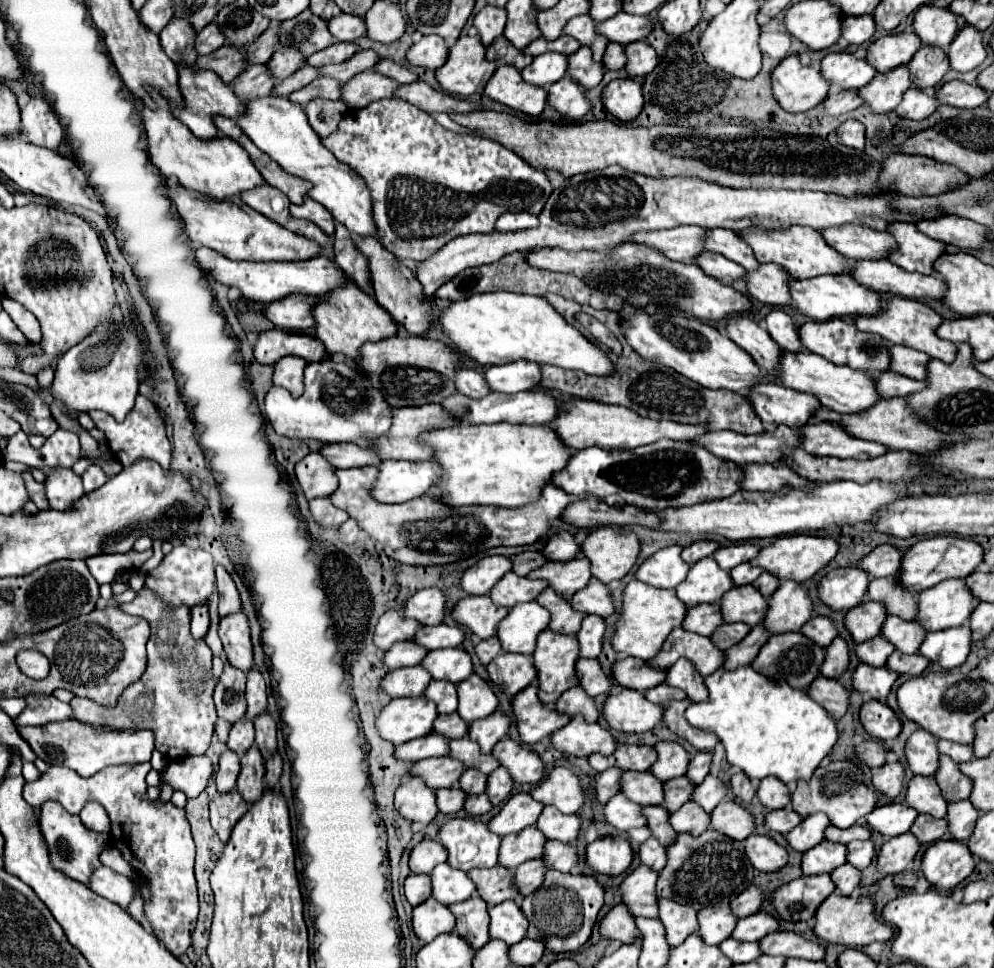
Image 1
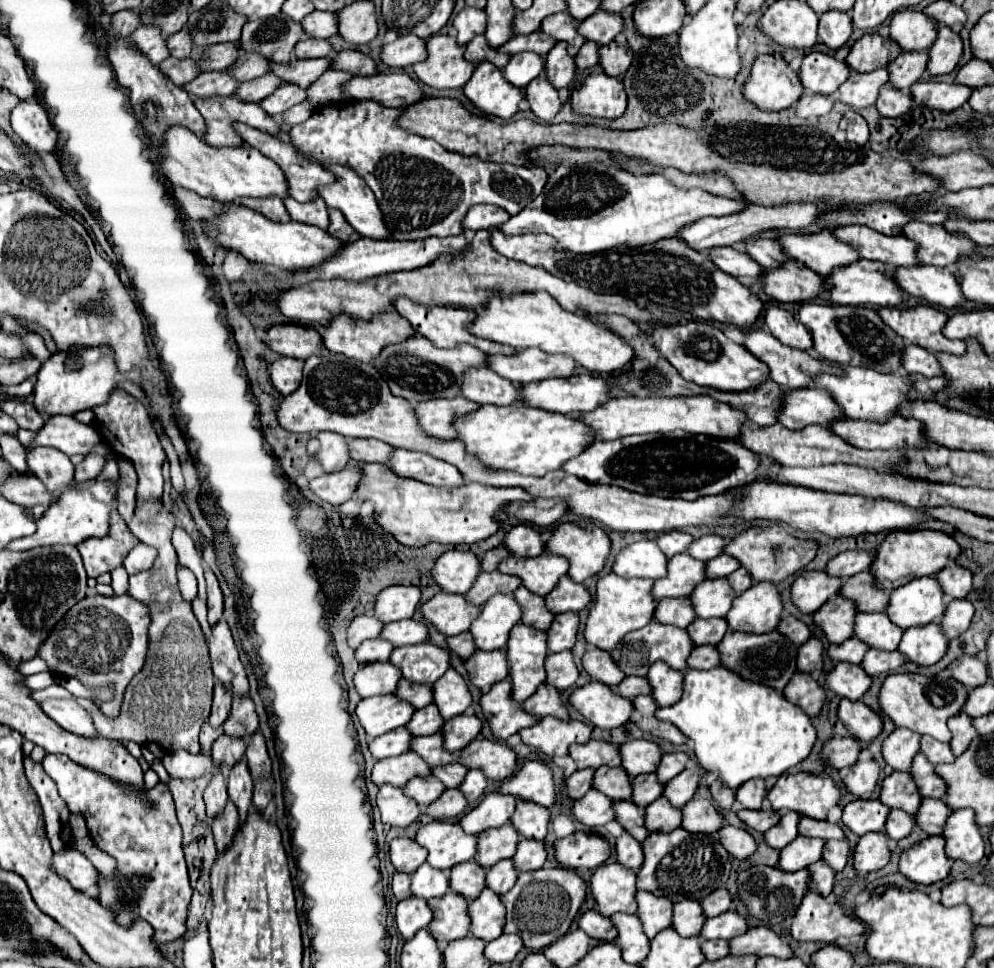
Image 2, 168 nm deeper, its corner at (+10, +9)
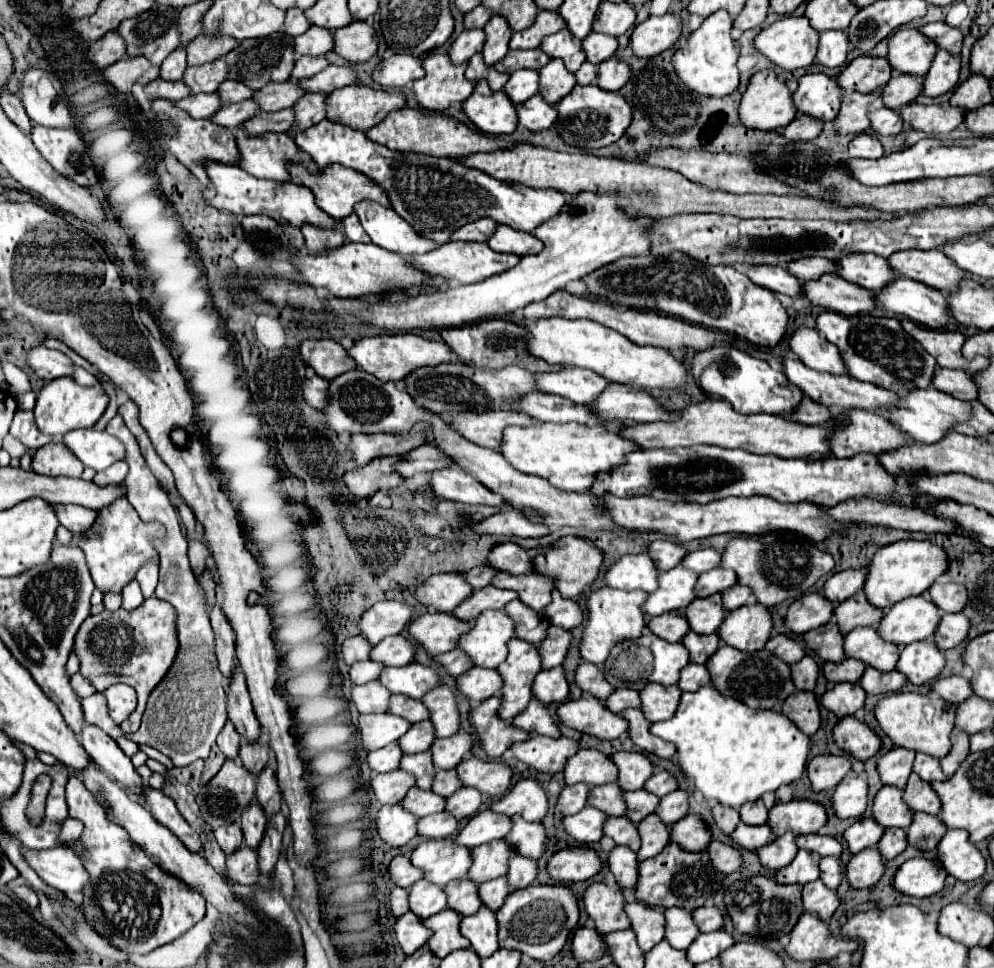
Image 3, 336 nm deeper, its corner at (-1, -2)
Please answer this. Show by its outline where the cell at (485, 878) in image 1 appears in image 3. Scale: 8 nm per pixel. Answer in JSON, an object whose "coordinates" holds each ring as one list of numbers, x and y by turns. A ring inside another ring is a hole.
{"coordinates":[[458,879,444,887,444,893,448,897,448,907,452,907,458,915,472,915,480,909,480,899,476,893,476,885,470,879]]}

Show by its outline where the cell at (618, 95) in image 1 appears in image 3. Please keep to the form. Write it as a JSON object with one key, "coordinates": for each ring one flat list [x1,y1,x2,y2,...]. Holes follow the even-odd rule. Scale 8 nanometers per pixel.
{"coordinates":[[576,85,568,97,556,103,556,111,558,119,554,127,558,129,564,143,586,153,616,143,632,123,632,109,624,101,624,97,612,91,606,93,598,85,588,85,588,87]]}

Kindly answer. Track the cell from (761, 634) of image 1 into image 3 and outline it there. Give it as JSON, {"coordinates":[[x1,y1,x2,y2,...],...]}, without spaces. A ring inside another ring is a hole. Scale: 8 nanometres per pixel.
{"coordinates":[[690,663,680,671,680,681,678,681,680,691,696,691,704,685,710,685,710,675,704,665]]}

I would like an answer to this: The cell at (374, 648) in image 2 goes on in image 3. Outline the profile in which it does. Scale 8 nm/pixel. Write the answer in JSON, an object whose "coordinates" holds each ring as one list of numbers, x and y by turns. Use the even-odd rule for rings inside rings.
{"coordinates":[[366,659,366,661,360,661,360,663,352,665,352,667,348,669,348,677,350,677,352,685,360,685,360,683,368,683,368,681,376,679,382,669,384,669,384,665]]}

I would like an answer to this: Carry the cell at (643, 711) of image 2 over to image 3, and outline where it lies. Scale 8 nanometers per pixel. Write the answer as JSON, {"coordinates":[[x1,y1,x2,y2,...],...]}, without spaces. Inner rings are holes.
{"coordinates":[[626,709,624,713,624,719,628,721,628,737,632,739,634,745,638,745,642,751,646,753,654,753,662,759,670,759,676,755,676,749,674,745,670,745,668,741,660,739,660,737,654,737,650,733,650,723,648,719,642,715,640,709]]}

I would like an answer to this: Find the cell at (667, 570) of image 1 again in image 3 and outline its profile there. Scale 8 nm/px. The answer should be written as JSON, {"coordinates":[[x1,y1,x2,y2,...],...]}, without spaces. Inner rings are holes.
{"coordinates":[[646,553,624,555,606,571,604,583,614,589,642,589,646,593,652,593,658,587,658,569]]}

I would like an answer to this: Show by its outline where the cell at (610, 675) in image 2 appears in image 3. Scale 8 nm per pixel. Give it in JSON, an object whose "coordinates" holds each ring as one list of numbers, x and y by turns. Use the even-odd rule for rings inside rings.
{"coordinates":[[580,663,574,675,574,683,582,689,582,693,590,693,600,701,606,701,606,697,614,691,612,685,602,677,602,671,592,663]]}

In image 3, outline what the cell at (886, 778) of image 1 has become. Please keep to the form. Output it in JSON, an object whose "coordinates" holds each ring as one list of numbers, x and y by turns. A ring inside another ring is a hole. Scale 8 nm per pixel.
{"coordinates":[[844,777,832,793,832,809,838,819,858,819,868,805,868,783,864,777]]}

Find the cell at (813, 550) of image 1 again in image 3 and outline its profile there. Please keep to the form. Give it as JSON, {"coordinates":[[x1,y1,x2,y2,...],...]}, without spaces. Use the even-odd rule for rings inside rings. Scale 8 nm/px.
{"coordinates":[[768,533,760,537,732,537,722,551,724,569,732,569,740,585,748,585,760,605,774,607,786,599,800,599,812,589,812,585,834,569,830,553,820,551,816,543,806,541,798,533]]}

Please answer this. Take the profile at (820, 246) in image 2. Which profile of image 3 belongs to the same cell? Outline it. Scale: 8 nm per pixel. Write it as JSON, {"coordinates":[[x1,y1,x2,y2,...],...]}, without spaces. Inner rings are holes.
{"coordinates":[[850,253,840,261,840,267,840,277,872,291,880,291,896,279,896,271,892,271,888,261,874,253]]}

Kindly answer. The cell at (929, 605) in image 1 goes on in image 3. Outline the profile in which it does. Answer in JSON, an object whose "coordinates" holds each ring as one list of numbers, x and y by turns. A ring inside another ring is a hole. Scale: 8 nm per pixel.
{"coordinates":[[926,595,908,597,884,613,876,631,884,641,904,647,912,641,924,641,934,635,940,617,940,609,936,609]]}

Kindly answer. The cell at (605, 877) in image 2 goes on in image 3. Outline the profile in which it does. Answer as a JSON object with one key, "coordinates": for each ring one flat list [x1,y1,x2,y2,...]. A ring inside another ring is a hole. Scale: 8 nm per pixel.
{"coordinates":[[592,883,586,891,584,891,584,897,582,897,582,903,584,903,584,909,588,913,588,917,594,921,596,925,596,931,598,933,610,933,610,931,620,931,620,929,630,929,630,921,624,913,624,895,622,895,622,889,618,885,604,885,604,883]]}

